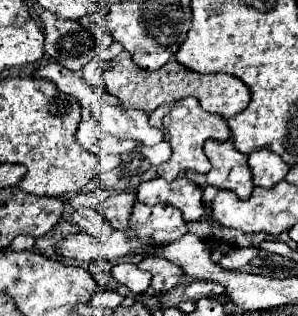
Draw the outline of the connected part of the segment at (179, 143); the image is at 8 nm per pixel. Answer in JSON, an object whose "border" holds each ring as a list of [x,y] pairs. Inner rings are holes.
{"border":[[[186,97],[168,105],[160,105],[152,115],[150,123],[158,129],[164,131],[164,141],[172,145],[172,157],[158,167],[158,175],[166,181],[174,181],[178,173],[182,171],[196,171],[196,173],[206,173],[210,171],[210,161],[204,153],[204,143],[206,139],[216,139],[216,141],[228,141],[230,139],[230,129],[226,125],[224,117],[218,117],[214,113],[202,111],[198,99]]]}

